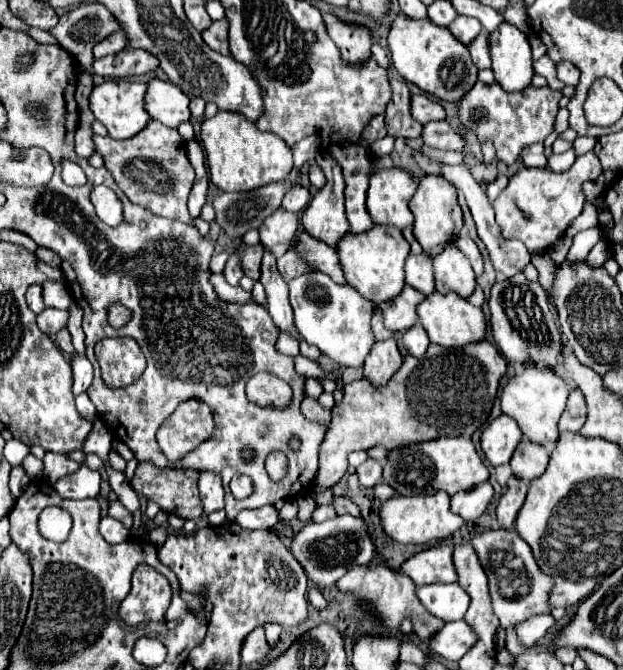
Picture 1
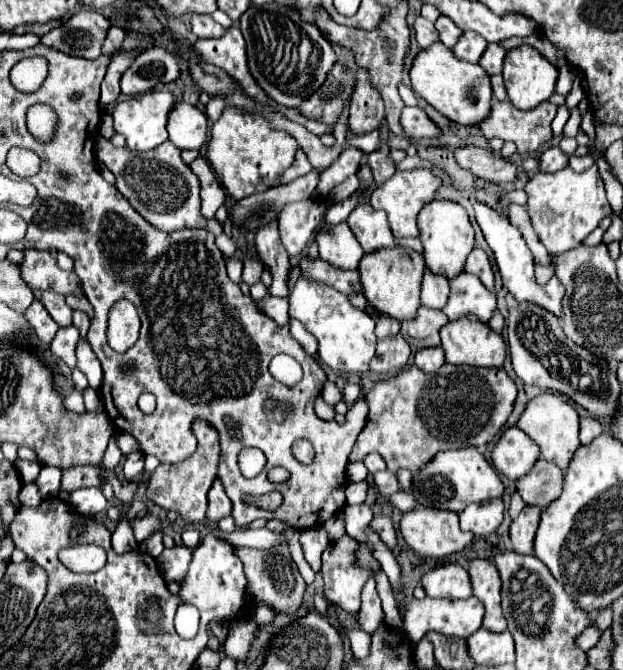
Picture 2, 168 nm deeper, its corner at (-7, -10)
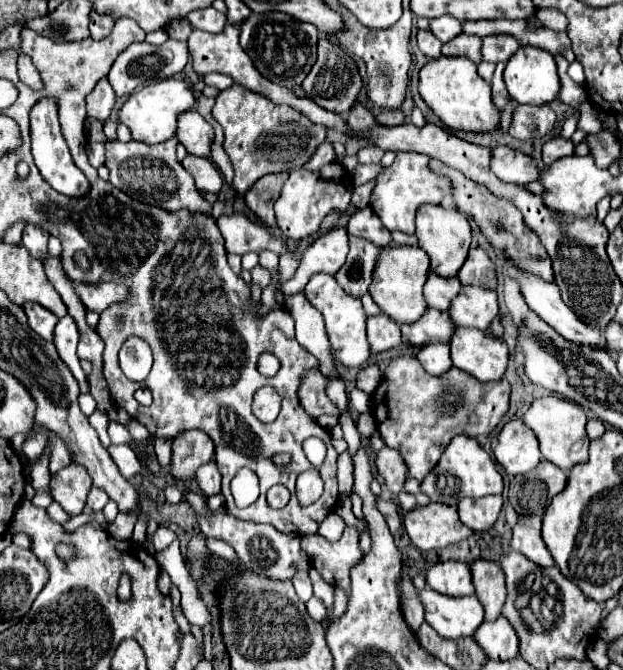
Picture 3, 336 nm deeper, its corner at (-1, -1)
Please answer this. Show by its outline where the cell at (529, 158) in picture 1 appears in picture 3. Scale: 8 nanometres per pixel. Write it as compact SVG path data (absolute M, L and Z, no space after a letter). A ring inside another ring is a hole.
M555 137L543 145L543 163L549 167L553 161L567 157L567 155L573 155L573 153L575 153L575 143L571 139Z

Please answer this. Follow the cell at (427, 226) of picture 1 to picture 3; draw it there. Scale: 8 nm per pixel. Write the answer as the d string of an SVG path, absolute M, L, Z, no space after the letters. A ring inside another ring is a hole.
M421 205L417 213L417 231L419 247L431 259L431 271L441 277L455 277L465 263L469 245L471 245L471 227L463 213L457 209L443 209L441 205Z

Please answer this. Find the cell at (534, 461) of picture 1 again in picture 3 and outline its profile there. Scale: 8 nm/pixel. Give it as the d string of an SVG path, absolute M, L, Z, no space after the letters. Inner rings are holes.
M541 461L533 471L515 475L509 485L509 503L519 515L543 517L551 499L567 485L567 475L549 461Z

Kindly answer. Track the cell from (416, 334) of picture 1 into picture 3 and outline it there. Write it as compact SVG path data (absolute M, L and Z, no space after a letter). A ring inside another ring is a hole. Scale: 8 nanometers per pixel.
M425 345L419 349L417 359L421 361L423 369L435 377L441 377L441 373L447 373L453 367L449 345Z

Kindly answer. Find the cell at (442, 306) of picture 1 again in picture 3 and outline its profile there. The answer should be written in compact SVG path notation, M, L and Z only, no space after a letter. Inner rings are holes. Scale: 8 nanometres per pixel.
M457 327L449 345L453 365L477 377L477 381L489 383L503 377L509 363L509 349L503 339L477 329Z

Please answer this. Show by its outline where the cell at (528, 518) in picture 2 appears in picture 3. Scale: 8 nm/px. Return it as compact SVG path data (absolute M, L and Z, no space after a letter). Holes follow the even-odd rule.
M519 517L519 523L513 527L511 549L523 553L529 561L541 567L555 567L555 561L541 537L539 517Z

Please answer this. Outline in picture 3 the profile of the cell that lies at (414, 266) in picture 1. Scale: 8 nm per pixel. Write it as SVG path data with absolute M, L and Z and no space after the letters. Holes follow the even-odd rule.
M431 273L425 283L425 299L429 307L449 311L449 305L459 295L459 289L461 289L461 283L455 277L447 279L447 277L437 277L435 273Z

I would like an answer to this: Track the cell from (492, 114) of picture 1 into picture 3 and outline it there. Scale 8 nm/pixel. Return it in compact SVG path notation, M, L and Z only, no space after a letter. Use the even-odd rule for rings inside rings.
M517 105L511 123L511 137L527 141L545 137L555 125L555 113L549 105Z

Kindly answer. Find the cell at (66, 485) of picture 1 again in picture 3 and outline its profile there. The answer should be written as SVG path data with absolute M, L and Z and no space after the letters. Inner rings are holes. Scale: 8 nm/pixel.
M91 487L89 497L87 497L87 507L89 507L89 509L93 509L93 511L103 511L103 507L107 505L107 501L109 501L109 495L107 495L103 489Z

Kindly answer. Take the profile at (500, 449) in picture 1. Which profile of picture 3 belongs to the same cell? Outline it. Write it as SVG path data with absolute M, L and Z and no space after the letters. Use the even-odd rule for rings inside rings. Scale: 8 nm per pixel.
M509 421L497 435L495 459L509 475L521 475L535 469L541 451L535 433L523 421Z

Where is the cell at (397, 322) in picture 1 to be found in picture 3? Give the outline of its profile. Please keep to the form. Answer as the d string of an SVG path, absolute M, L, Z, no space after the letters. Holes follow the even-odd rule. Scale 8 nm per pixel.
M427 309L425 315L411 325L401 325L403 341L415 347L423 347L429 343L449 343L449 337L453 337L453 329L455 325L449 313L441 313L437 309Z

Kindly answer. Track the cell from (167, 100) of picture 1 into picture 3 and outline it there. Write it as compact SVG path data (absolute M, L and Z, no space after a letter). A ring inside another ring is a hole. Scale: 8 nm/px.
M193 109L181 113L177 125L177 139L187 149L189 155L195 157L211 157L211 143L213 143L213 127Z

